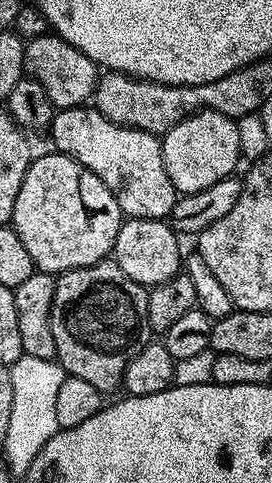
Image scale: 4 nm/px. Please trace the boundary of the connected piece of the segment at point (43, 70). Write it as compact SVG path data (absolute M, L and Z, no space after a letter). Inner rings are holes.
M54 32L26 39L23 47L23 69L26 77L37 80L37 84L45 88L45 96L49 96L55 110L68 110L84 105L94 95L101 73L100 67L89 60L85 52L73 48L73 44L61 40Z

